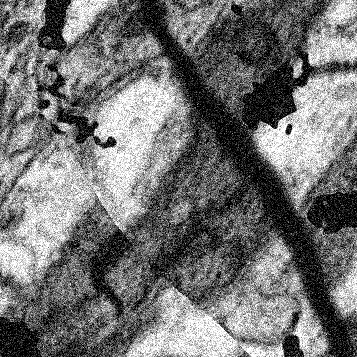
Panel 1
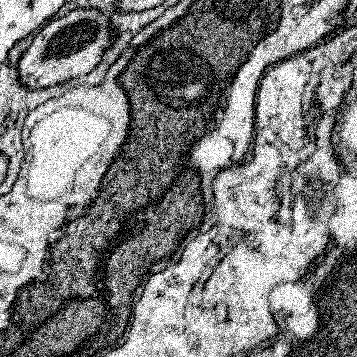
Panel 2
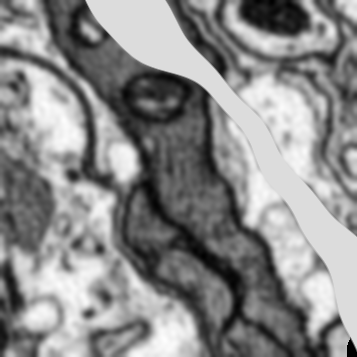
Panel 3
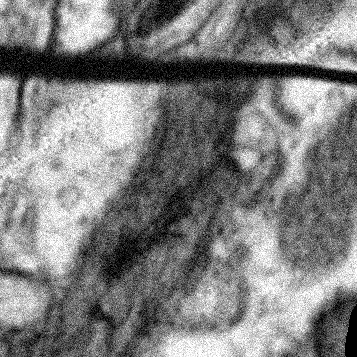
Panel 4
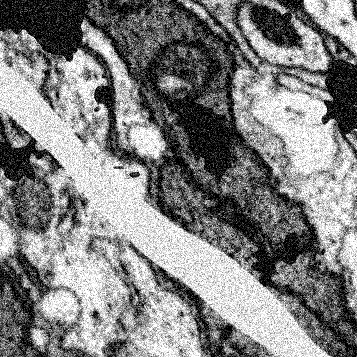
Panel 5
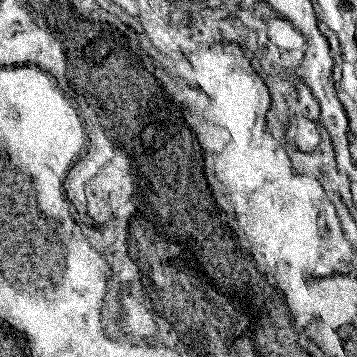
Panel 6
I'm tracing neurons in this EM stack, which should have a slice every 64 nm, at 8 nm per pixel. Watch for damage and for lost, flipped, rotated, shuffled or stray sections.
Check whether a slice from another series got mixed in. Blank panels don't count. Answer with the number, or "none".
none

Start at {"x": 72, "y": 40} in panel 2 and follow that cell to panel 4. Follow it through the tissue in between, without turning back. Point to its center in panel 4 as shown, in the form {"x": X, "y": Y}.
{"x": 181, "y": 4}

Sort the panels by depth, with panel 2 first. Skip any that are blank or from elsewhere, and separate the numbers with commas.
2, 5, 3, 1, 4, 6

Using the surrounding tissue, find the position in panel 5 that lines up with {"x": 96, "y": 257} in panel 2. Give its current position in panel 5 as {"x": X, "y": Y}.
{"x": 273, "y": 240}

